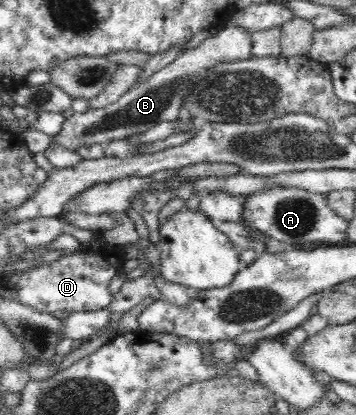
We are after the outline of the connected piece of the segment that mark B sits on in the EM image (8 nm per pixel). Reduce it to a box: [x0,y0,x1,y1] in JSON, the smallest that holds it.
[52,25,252,150]

